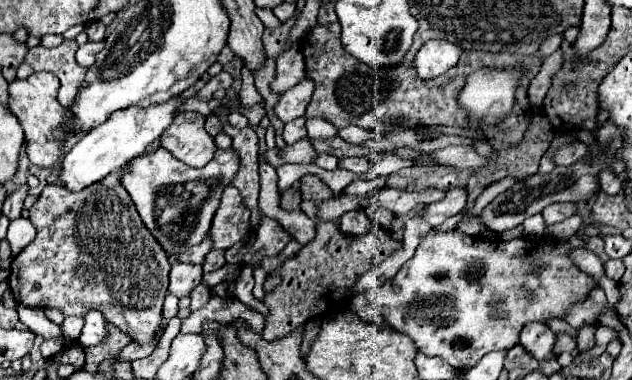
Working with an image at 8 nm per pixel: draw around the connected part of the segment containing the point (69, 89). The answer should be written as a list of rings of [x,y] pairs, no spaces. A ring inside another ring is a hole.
[[[72,39],[50,49],[32,47],[26,55],[26,63],[32,65],[34,71],[48,71],[60,79],[58,103],[62,103],[62,107],[68,107],[70,103],[74,103],[74,97],[78,95],[78,87],[86,75],[86,69],[82,69],[74,59],[76,49],[78,49],[78,43]]]

